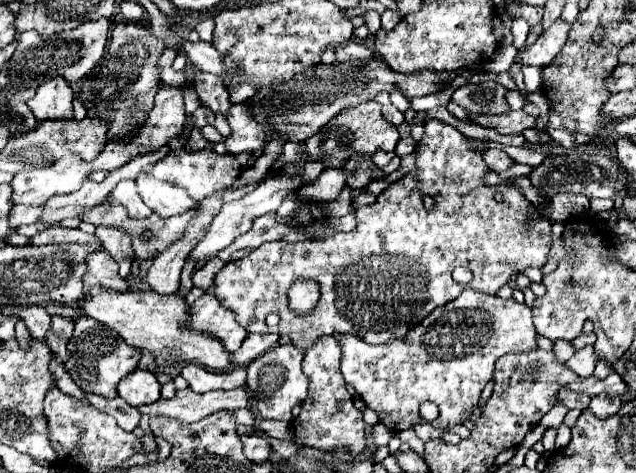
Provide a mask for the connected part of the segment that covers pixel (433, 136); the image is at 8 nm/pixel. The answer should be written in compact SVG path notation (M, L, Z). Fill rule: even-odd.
M430 120L426 122L426 136L422 138L422 142L418 144L416 148L416 168L412 172L408 172L406 176L402 176L400 180L392 182L378 198L374 204L368 204L364 208L358 210L358 224L354 230L350 232L340 232L328 240L304 240L304 242L296 242L296 244L288 244L288 242L282 242L282 240L276 240L276 242L264 242L260 248L252 250L248 256L240 258L240 260L234 260L234 262L228 262L224 264L224 268L214 276L214 282L216 282L216 298L226 306L230 308L234 314L236 314L236 320L248 330L248 332L258 332L258 334L270 334L270 332L276 332L276 334L286 334L292 338L292 344L298 346L300 350L308 350L314 346L314 342L324 336L324 334L354 334L358 336L360 340L372 344L372 346L380 346L380 344L386 344L388 340L394 340L394 338L406 338L406 334L418 326L434 308L454 300L464 288L472 288L472 290L478 290L478 292L484 292L484 294L496 294L496 290L500 286L504 286L512 276L520 274L524 268L532 266L532 268L542 268L544 262L546 262L546 252L548 252L548 246L550 246L550 222L546 220L540 220L536 216L536 211L533 205L521 194L515 187L511 186L489 186L482 178L486 174L486 164L482 162L482 156L480 152L482 150L470 150L468 148L468 142L466 138L450 124L444 124L444 122L438 122L438 120ZM501 191L503 193L503 200L497 201L494 198L494 194ZM426 196L432 196L434 198L434 206L428 210L424 208L422 200ZM528 219L533 219L536 224L532 230L526 230L524 223ZM298 276L302 278L308 278L308 280L314 280L318 282L320 286L320 300L318 304L314 306L312 312L308 314L296 314L296 312L290 312L290 306L288 306L288 290L292 286L294 280L298 280ZM268 314L278 314L280 316L280 322L276 326L266 326L266 316Z

